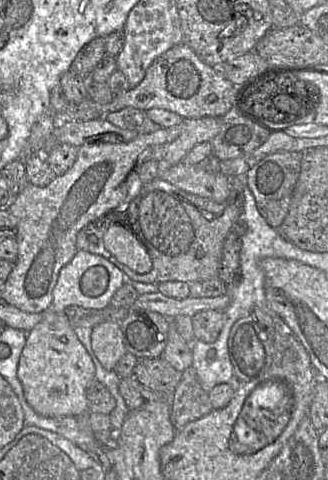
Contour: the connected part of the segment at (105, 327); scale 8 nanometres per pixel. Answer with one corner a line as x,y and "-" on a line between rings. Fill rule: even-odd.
105,321
93,327
91,347
94,355
106,370
114,370
127,352
119,323

